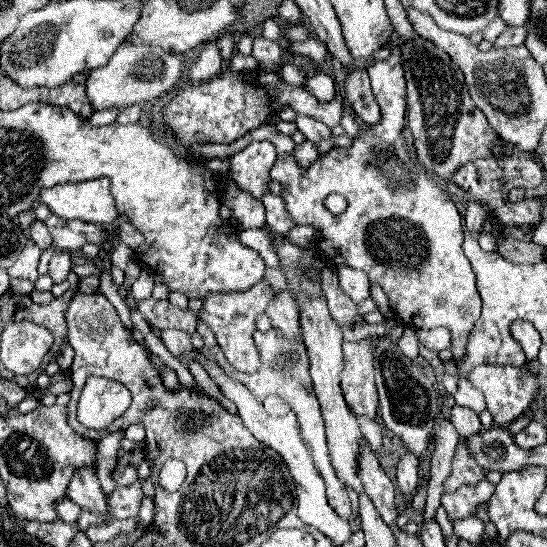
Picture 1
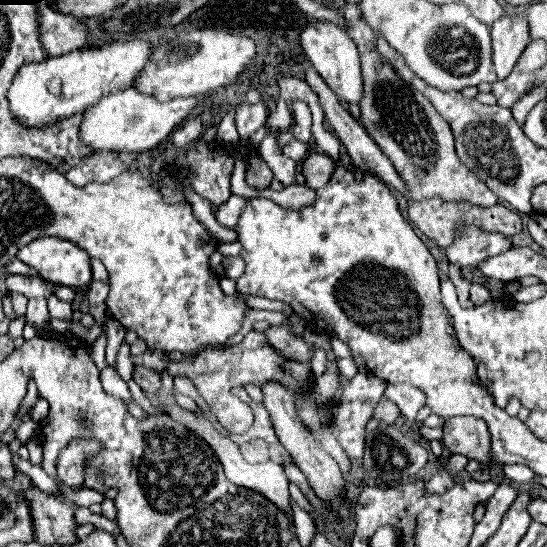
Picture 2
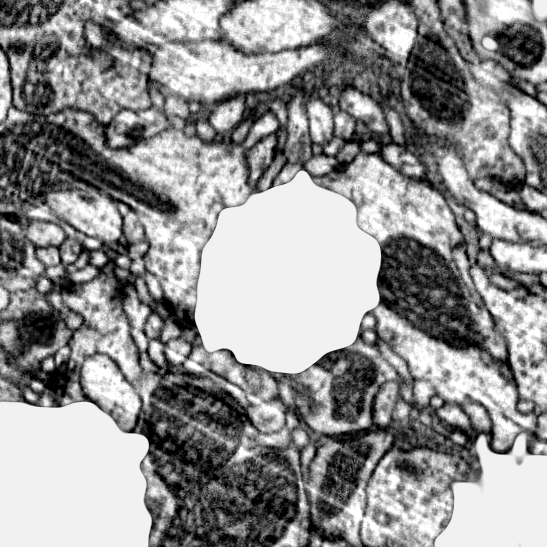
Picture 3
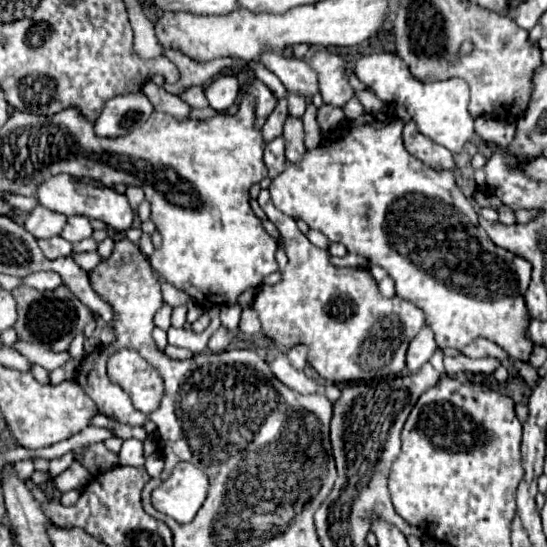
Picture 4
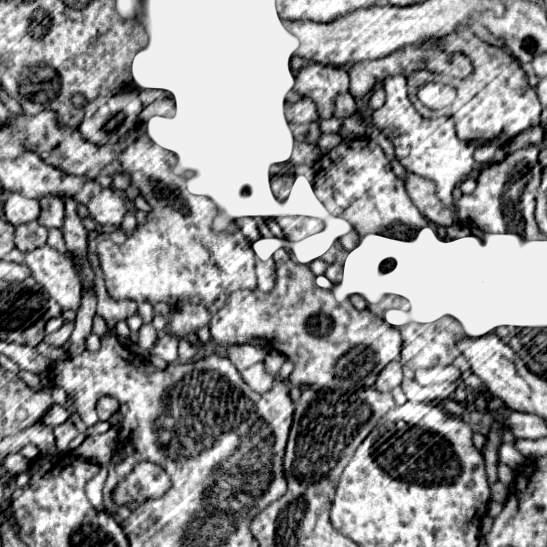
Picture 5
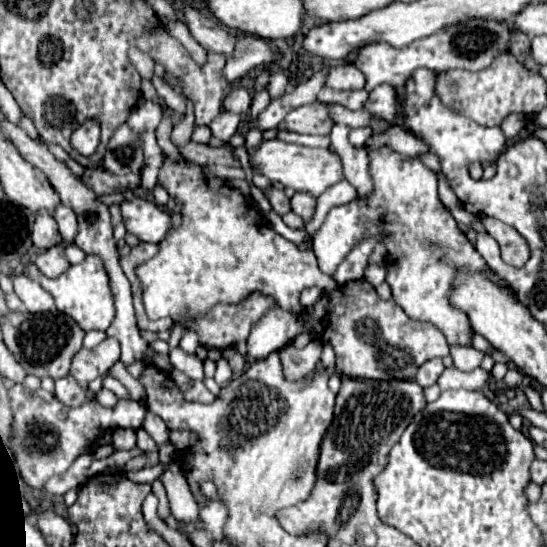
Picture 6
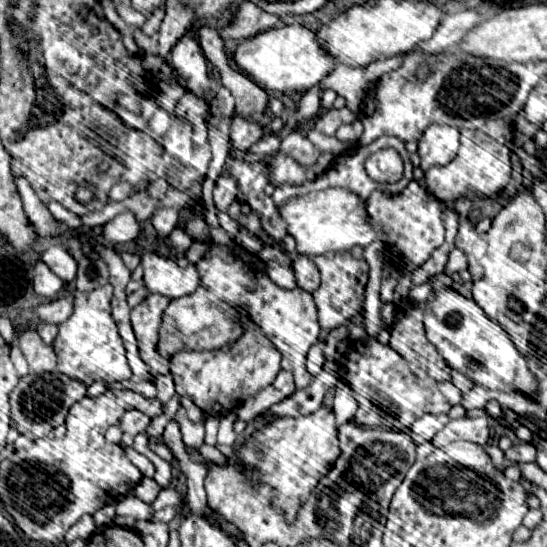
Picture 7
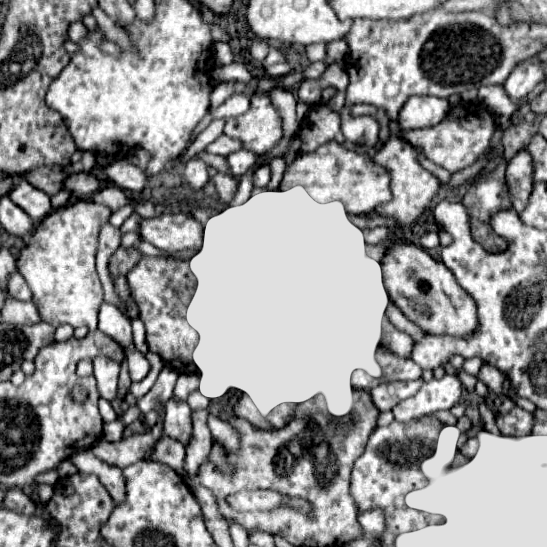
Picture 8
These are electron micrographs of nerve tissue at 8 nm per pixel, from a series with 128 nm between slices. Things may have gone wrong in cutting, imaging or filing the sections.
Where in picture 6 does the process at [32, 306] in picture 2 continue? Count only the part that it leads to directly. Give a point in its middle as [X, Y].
[68, 223]

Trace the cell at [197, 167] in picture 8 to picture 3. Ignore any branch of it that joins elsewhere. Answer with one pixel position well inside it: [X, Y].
[225, 118]

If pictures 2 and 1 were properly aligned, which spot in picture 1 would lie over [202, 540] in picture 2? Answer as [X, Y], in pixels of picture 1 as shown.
[222, 485]

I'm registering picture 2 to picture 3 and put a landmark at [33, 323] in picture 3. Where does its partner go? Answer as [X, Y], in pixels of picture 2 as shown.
[8, 376]

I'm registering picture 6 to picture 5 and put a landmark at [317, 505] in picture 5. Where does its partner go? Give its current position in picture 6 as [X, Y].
[368, 504]

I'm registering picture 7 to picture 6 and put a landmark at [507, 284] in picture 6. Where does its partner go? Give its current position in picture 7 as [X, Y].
[509, 335]

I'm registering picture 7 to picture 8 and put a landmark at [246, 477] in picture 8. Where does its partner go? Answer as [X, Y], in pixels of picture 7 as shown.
[283, 521]

